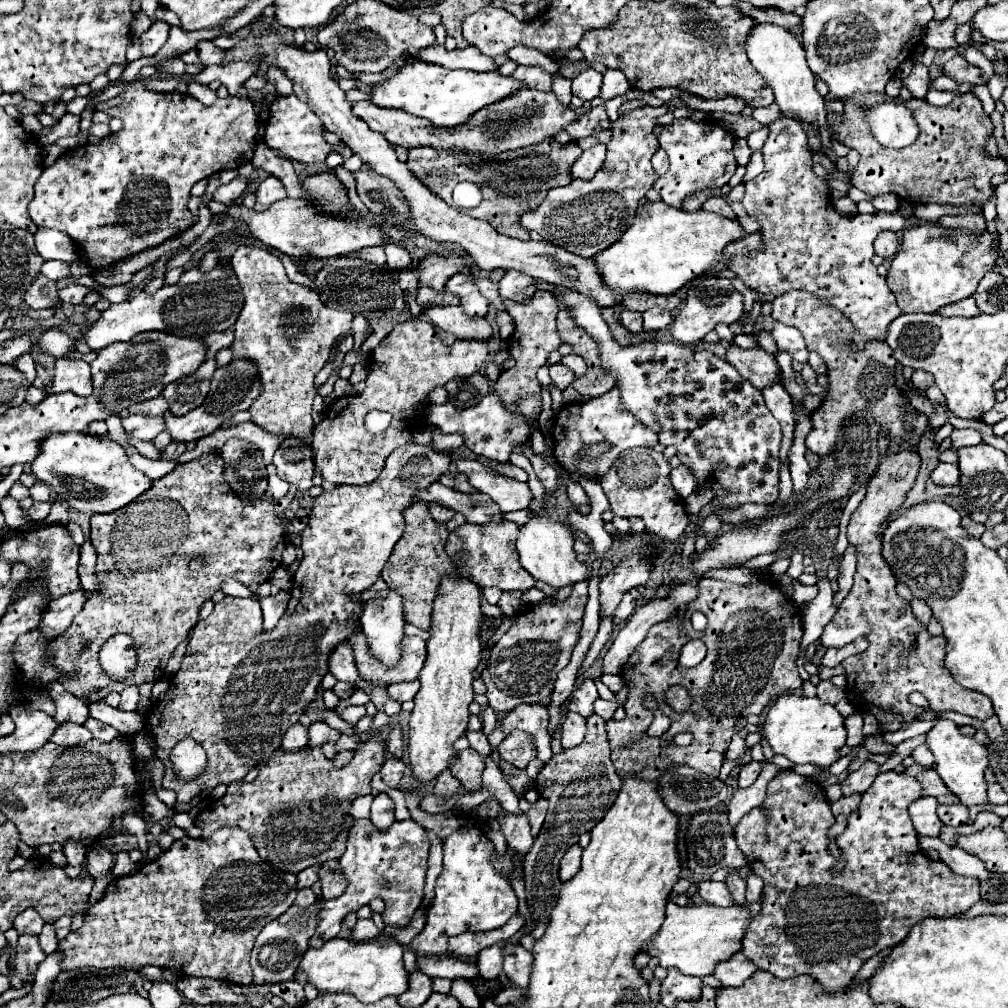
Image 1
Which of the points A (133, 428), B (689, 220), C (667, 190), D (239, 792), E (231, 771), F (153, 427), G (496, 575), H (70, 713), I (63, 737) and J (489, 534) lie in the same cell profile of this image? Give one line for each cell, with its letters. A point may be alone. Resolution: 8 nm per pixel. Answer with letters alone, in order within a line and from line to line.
A F
B
C
D
E
G J
H
I

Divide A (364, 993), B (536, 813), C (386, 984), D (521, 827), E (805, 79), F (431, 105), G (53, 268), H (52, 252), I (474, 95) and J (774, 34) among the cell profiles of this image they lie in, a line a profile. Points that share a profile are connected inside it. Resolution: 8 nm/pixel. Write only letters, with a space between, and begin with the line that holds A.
A C
B
D
E J
F I
G
H

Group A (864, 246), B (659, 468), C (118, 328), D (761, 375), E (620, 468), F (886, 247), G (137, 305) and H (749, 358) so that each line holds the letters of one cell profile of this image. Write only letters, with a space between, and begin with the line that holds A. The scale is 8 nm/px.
A
B E
C G
D H
F

